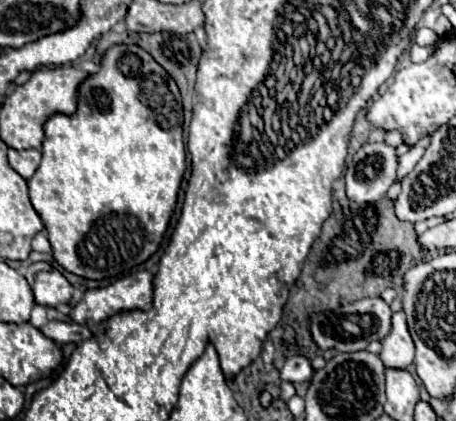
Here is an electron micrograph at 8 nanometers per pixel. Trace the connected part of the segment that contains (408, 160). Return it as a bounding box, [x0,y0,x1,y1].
[398,135,430,179]

